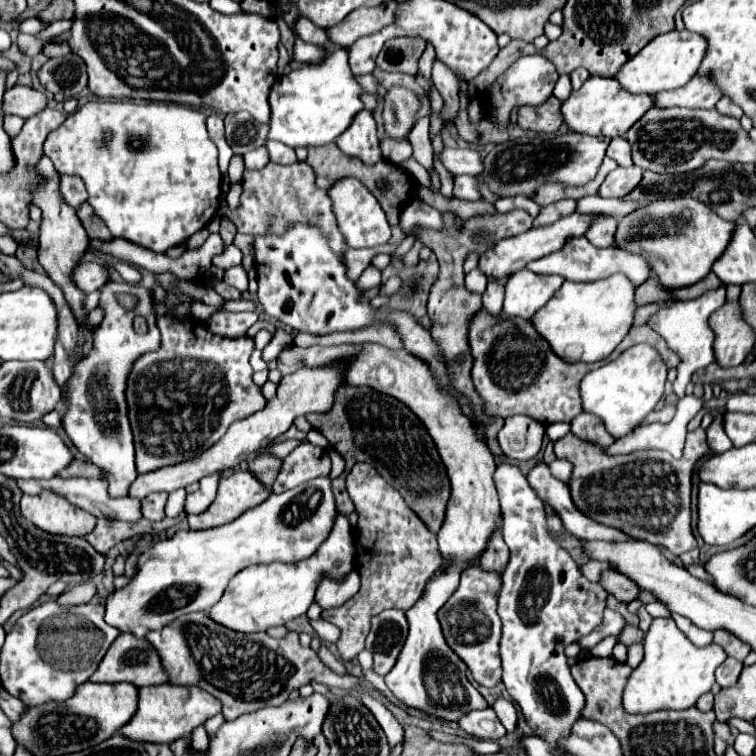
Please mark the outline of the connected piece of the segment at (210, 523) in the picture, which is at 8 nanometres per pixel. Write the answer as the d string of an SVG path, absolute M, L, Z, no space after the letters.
M235 471L219 481L219 491L213 503L201 515L189 515L191 529L211 529L235 521L247 509L257 507L269 497L269 491L249 473Z

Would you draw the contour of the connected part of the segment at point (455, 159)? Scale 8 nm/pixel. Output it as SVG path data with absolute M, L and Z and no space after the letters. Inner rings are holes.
M443 147L441 153L437 155L441 159L441 163L445 165L447 171L451 171L453 175L479 175L483 171L481 165L481 157L477 151L469 149L451 149L451 147Z

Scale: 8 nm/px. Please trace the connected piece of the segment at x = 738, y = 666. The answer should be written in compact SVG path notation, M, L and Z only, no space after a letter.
M727 657L715 671L715 677L717 677L717 683L721 687L729 687L729 685L735 685L739 675L743 671L743 663L733 659L733 657Z

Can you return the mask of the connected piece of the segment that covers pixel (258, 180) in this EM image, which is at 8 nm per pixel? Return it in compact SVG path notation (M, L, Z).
M297 161L293 165L277 165L269 163L261 171L247 171L243 173L243 195L237 209L231 209L227 203L219 209L219 217L227 217L235 223L239 233L257 235L257 233L283 233L287 225L305 223L305 225L317 225L319 229L325 229L325 235L329 237L329 247L333 253L341 253L345 257L345 251L349 249L345 245L345 239L341 237L341 231L337 229L337 219L333 217L333 205L329 201L327 191L317 189L315 185L315 173L305 161Z

